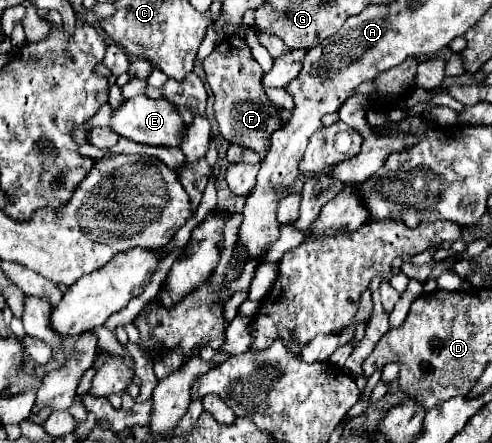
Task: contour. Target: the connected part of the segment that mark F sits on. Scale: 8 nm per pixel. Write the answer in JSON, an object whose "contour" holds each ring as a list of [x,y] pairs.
{"contour":[[[230,37],[228,41],[216,45],[216,49],[202,61],[202,65],[206,81],[214,93],[214,115],[220,127],[220,135],[230,145],[256,151],[260,159],[264,159],[264,155],[268,153],[272,131],[284,127],[284,121],[278,115],[280,107],[276,105],[274,115],[274,105],[268,101],[264,89],[260,87],[262,67],[258,65],[258,61],[254,61],[246,41],[240,37]]]}

